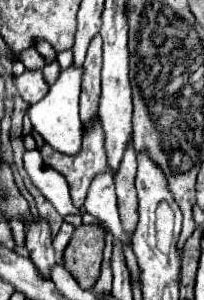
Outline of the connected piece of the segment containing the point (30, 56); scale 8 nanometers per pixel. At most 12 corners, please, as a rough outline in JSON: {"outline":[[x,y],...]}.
{"outline":[[35,47],[18,58],[29,70],[42,70],[44,58]]}

